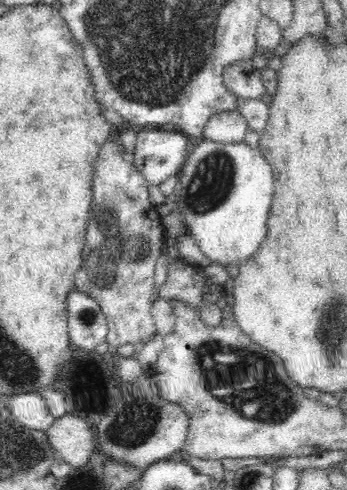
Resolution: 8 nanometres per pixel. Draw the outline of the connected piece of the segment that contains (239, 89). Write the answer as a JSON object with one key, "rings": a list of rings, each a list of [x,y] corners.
{"rings":[[[236,60],[224,67],[224,83],[237,97],[262,101],[262,95],[267,92],[260,72],[252,61]]]}

